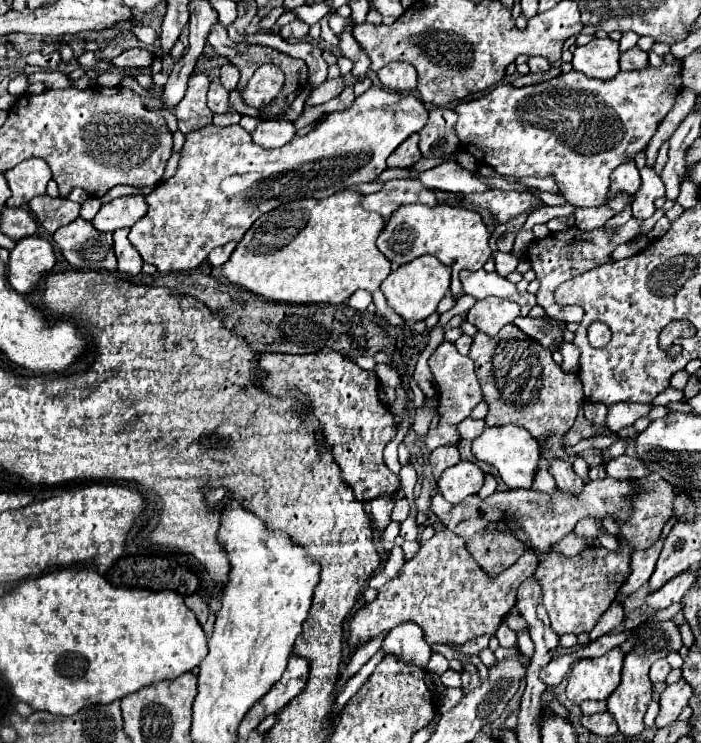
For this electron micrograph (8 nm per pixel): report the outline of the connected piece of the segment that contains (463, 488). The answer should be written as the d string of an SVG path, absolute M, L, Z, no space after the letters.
M460 461L446 469L446 475L438 481L438 491L448 503L460 503L468 495L476 495L484 485L484 473L470 461Z

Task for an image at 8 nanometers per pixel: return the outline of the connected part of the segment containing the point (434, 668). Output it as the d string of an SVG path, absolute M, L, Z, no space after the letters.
M434 653L434 655L430 657L430 663L428 663L428 671L430 671L430 673L442 675L444 671L448 671L448 667L450 667L448 659L446 659L446 657L442 657L440 653Z

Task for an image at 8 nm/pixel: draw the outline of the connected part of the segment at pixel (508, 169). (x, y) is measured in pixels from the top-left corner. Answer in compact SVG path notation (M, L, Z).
M662 63L660 67L648 65L646 69L628 73L620 71L608 81L592 79L572 69L570 73L562 73L556 79L530 87L498 85L478 99L458 103L454 107L458 115L456 133L468 153L472 153L480 163L490 165L498 173L514 177L552 175L568 203L576 207L600 207L606 205L612 171L646 149L658 125L672 109L680 91L682 67L676 63Z

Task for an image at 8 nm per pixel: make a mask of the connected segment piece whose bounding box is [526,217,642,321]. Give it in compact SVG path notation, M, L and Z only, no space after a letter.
M632 217L628 223L624 223L618 229L606 229L602 225L602 227L596 227L592 231L582 231L576 225L572 225L572 227L566 227L566 231L550 233L544 239L534 239L528 245L526 257L532 261L532 269L536 273L536 279L540 281L540 289L536 293L536 299L538 299L538 305L546 311L546 315L568 321L566 307L562 307L554 301L554 289L560 283L576 277L576 275L582 275L582 273L586 273L586 271L590 271L602 263L612 263L612 251L620 243L628 243L630 239L634 239L640 233L640 223L642 223L640 219Z

